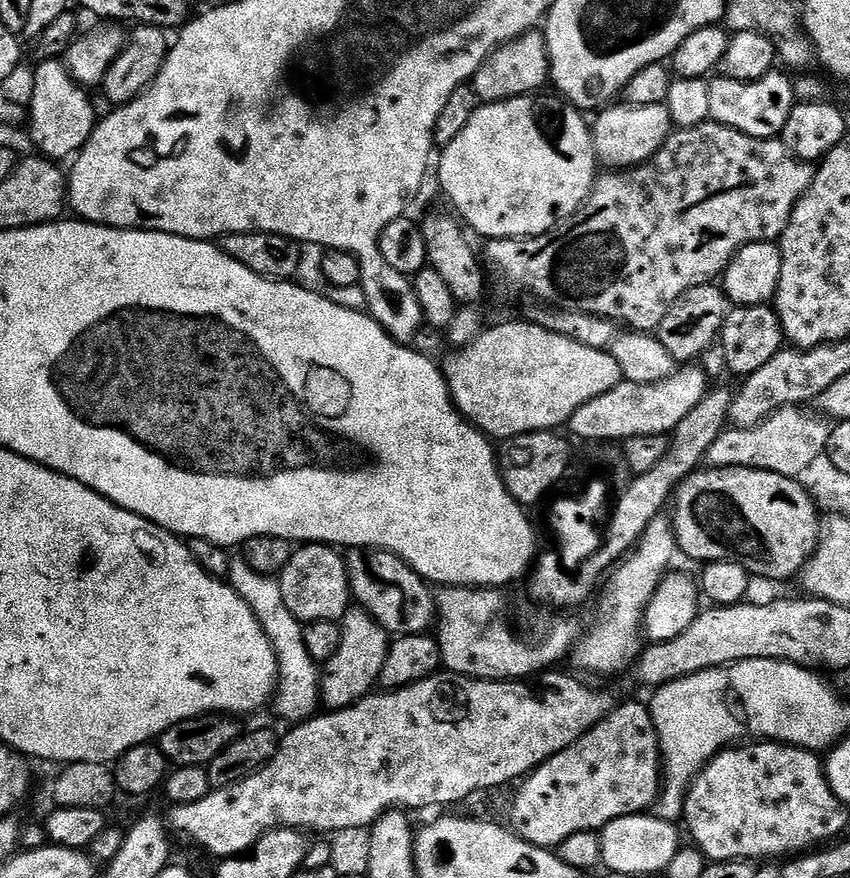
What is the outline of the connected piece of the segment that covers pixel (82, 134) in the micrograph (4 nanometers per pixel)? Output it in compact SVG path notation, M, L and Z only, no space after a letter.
M40 60L37 63L36 73L32 76L32 108L30 104L30 124L32 120L32 140L36 143L36 148L41 157L53 162L67 161L75 157L83 148L84 143L90 138L90 134L95 130L98 123L96 108L92 105L92 100L87 91L77 84L75 78L68 72L68 65L55 60Z

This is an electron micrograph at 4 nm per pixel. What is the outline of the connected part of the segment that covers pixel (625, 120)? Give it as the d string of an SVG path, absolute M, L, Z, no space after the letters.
M667 103L637 104L635 106L608 106L591 125L592 144L596 147L596 159L601 165L609 164L612 170L634 168L645 164L674 131L674 125L668 113Z

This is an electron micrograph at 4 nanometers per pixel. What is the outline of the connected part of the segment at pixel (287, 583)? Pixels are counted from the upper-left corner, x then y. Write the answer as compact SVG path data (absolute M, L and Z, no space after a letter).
M305 543L293 551L290 562L286 562L286 570L278 577L282 598L290 614L301 620L335 620L349 611L348 604L352 600L352 590L348 586L348 571L344 565L345 557L340 556L335 547L327 544Z

